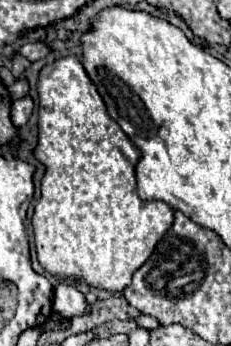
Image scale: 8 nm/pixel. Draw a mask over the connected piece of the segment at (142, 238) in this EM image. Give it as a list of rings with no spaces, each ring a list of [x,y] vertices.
[[[77,56],[45,64],[37,80],[39,90],[39,142],[33,156],[45,166],[41,198],[31,218],[39,264],[45,272],[85,282],[107,292],[121,292],[131,284],[133,272],[147,262],[157,242],[173,224],[173,210],[165,202],[141,202],[135,186],[139,150],[107,114],[97,88],[87,78]]]

